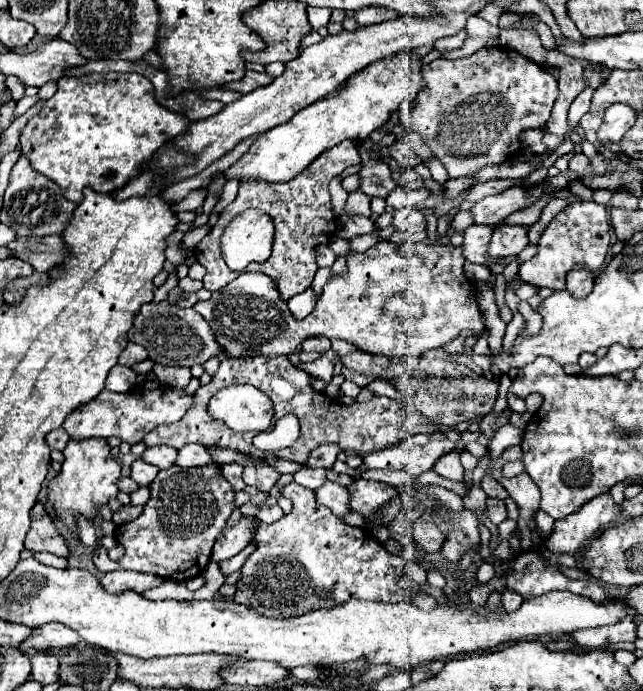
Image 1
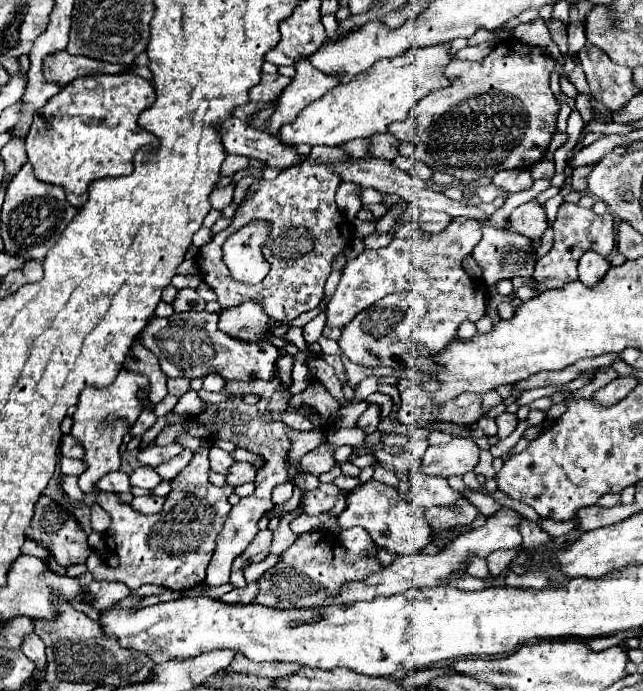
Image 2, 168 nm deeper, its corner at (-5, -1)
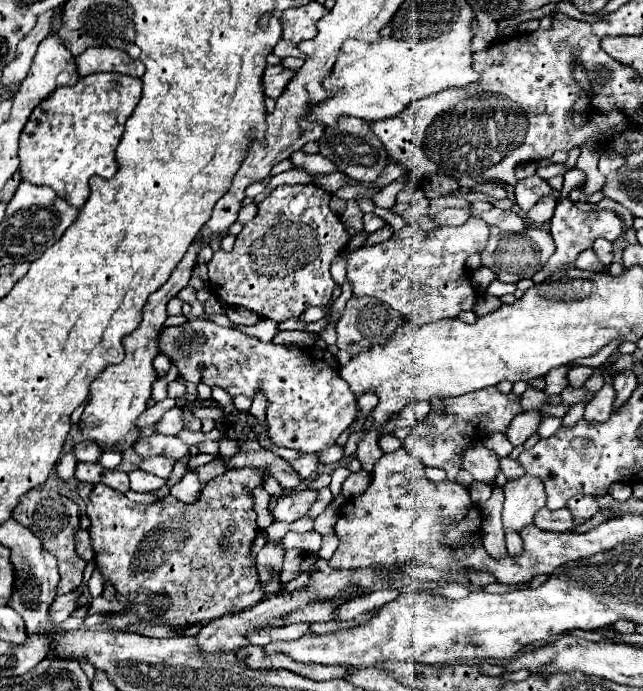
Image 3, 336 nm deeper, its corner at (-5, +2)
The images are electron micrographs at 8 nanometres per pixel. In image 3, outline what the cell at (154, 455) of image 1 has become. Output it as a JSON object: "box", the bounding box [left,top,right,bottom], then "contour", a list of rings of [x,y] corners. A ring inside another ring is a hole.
{"box":[133,434,189,460],"contour":[[[155,434],[155,436],[147,436],[147,438],[141,438],[141,440],[135,440],[133,448],[143,458],[161,454],[161,456],[179,460],[185,454],[189,454],[189,446],[185,442],[181,442],[175,436],[163,436],[163,434]]]}

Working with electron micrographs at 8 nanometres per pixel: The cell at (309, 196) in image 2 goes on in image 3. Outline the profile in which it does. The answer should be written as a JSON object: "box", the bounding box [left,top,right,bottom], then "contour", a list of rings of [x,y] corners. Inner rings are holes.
{"box":[207,184,349,322],"contour":[[[299,184],[299,186],[287,186],[287,192],[283,192],[283,186],[277,186],[263,202],[259,202],[259,212],[257,216],[245,224],[243,232],[237,236],[235,240],[235,248],[231,252],[223,252],[223,250],[217,250],[211,258],[211,262],[207,264],[209,266],[209,288],[213,290],[213,294],[217,298],[221,298],[227,306],[239,306],[239,308],[247,308],[263,318],[269,318],[269,320],[275,320],[275,322],[285,322],[289,318],[299,318],[309,306],[325,306],[329,300],[331,300],[331,292],[335,288],[335,282],[331,278],[331,262],[347,248],[347,242],[349,242],[349,234],[341,222],[339,216],[335,216],[329,208],[329,200],[331,200],[331,194],[321,190],[321,188],[309,188],[309,184]]]}

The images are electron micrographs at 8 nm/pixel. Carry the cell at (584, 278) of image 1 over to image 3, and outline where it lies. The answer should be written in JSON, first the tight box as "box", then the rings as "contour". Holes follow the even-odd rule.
{"box":[593,238,613,266],"contour":[[[603,238],[595,240],[595,246],[593,246],[593,250],[597,252],[599,260],[601,260],[605,266],[609,266],[609,264],[613,262],[613,244],[611,244],[609,240],[603,240]]]}

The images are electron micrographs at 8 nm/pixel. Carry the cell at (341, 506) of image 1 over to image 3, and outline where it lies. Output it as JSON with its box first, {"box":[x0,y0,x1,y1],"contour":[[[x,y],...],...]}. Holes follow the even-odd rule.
{"box":[271,490,317,522],"contour":[[[293,490],[277,500],[271,514],[279,522],[295,522],[307,514],[315,498],[317,498],[315,490]]]}

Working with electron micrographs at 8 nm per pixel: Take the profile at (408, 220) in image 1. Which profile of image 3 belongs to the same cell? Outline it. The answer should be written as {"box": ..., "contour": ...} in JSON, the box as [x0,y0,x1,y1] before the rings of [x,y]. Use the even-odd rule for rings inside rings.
{"box":[435,208,471,226],"contour":[[[447,208],[435,216],[435,222],[439,226],[461,226],[467,222],[469,216],[471,216],[469,208]]]}

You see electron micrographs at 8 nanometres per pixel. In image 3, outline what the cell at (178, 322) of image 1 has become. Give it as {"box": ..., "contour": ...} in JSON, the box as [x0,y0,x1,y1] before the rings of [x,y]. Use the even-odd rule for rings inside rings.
{"box":[159,320,359,454],"contour":[[[189,320],[183,326],[165,328],[159,334],[159,352],[163,352],[169,360],[173,360],[179,368],[179,374],[193,384],[205,382],[207,386],[225,388],[233,398],[243,394],[255,398],[255,392],[263,392],[267,400],[267,432],[269,440],[275,446],[291,448],[301,454],[315,454],[335,444],[335,440],[345,432],[351,422],[359,414],[357,398],[349,390],[349,386],[339,376],[339,362],[329,350],[309,346],[305,350],[275,346],[259,342],[257,338],[245,336],[235,328],[221,328],[211,320]]]}

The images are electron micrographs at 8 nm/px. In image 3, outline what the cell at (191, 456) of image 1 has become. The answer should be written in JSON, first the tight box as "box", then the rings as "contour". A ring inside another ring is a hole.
{"box":[139,456,175,480],"contour":[[[153,456],[153,458],[145,458],[145,460],[139,464],[139,468],[167,480],[169,474],[171,474],[173,464],[175,464],[175,460],[171,460],[171,458],[165,458],[165,456]]]}

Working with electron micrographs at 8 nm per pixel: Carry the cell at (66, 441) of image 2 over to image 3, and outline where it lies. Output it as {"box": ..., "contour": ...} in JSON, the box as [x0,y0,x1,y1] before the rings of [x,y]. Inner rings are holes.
{"box":[73,442,103,462],"contour":[[[81,442],[73,448],[75,452],[75,458],[77,460],[83,460],[83,462],[99,462],[101,454],[103,454],[103,444],[97,444],[97,442]]]}

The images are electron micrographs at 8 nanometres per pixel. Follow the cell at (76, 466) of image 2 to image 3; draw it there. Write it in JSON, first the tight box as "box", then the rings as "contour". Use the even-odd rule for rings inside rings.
{"box":[99,448,123,470],"contour":[[[107,448],[99,460],[99,464],[107,470],[115,470],[119,466],[119,462],[123,460],[123,454],[119,448]]]}

